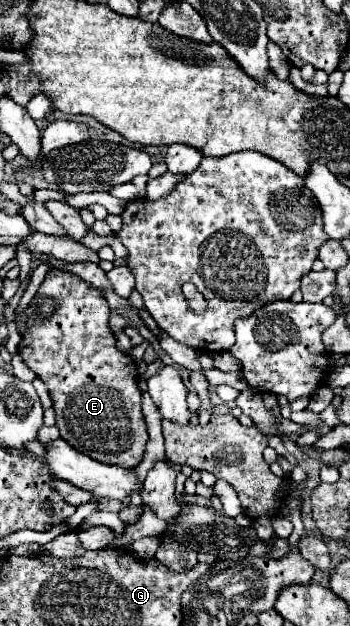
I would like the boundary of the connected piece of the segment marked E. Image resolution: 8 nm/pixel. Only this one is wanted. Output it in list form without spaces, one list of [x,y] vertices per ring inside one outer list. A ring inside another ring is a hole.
[[[50,271],[38,293],[42,297],[56,299],[58,307],[50,317],[42,317],[42,321],[28,321],[30,331],[26,331],[22,337],[18,355],[36,373],[36,377],[44,381],[54,403],[52,407],[56,411],[56,427],[60,429],[62,439],[96,461],[120,467],[136,467],[144,457],[144,447],[148,441],[146,421],[140,415],[136,363],[126,353],[116,349],[114,333],[108,327],[110,309],[106,299],[84,279],[66,271]]]

